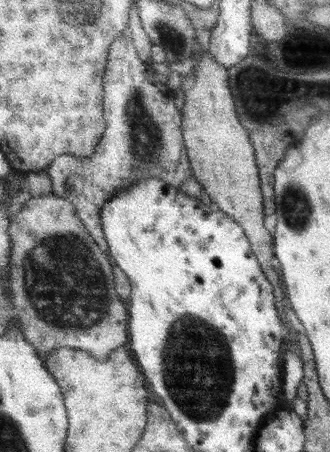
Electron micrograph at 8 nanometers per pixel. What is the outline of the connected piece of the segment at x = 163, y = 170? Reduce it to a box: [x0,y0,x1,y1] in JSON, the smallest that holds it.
[47,32,194,255]

